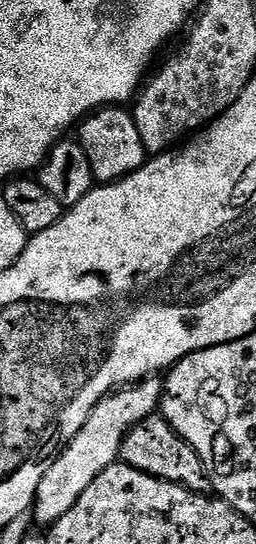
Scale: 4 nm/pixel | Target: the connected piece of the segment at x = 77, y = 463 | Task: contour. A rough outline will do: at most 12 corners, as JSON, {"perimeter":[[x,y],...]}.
{"perimeter":[[147,378],[103,398],[51,460],[33,523],[64,518],[162,402]]}

